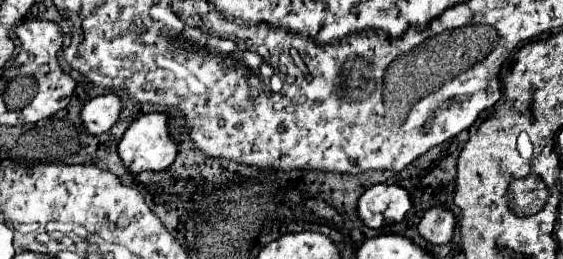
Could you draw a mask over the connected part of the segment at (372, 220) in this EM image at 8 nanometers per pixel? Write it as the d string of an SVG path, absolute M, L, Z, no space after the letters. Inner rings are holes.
M373 185L357 201L359 219L371 229L399 223L409 209L409 193L397 185Z

